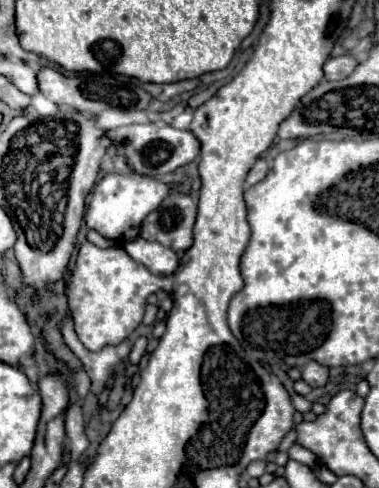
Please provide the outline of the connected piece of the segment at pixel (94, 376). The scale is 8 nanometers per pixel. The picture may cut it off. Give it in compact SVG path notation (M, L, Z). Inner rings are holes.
M67 316L63 319L62 335L67 346L69 344L68 347L72 347L72 352L79 358L84 370L90 380L92 380L92 390L94 390L96 394L102 392L104 382L106 382L108 376L112 374L114 366L116 366L118 362L122 362L122 360L128 356L130 348L132 348L132 344L126 340L126 342L122 342L120 346L106 346L106 348L102 348L102 350L98 352L88 351L74 331L72 316Z

